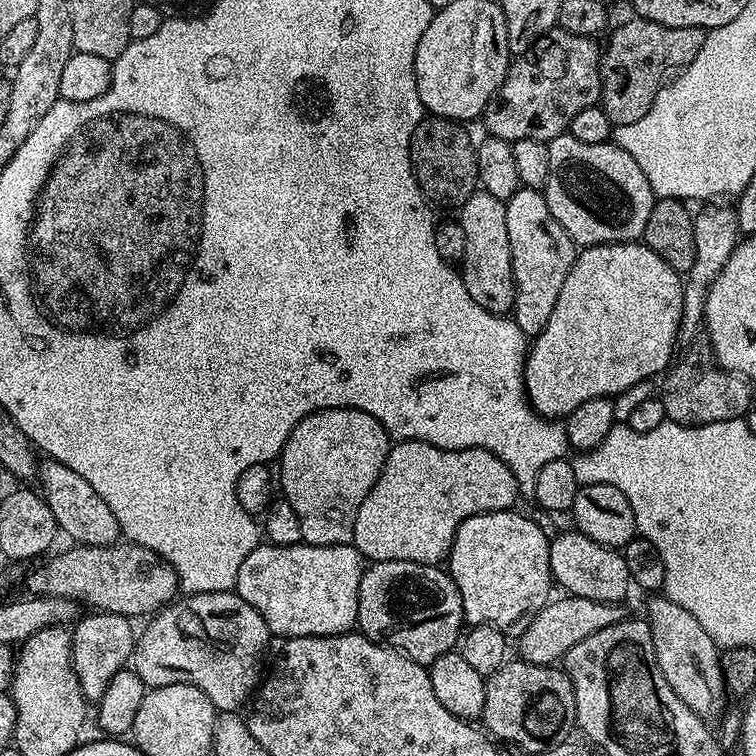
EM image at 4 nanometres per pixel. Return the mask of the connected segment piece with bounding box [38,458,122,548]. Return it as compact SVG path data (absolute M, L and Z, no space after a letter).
M44 458L38 464L38 488L42 493L46 506L54 514L54 522L61 533L69 536L76 546L98 546L106 548L121 539L122 533L118 526L118 518L114 518L114 510L106 506L102 494L82 478L82 474L74 474L70 466L61 460Z

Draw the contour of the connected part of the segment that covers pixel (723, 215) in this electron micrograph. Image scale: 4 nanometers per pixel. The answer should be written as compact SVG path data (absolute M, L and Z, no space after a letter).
M704 206L699 213L695 213L692 225L694 226L694 266L686 273L684 280L684 305L682 306L682 318L680 319L680 334L678 337L681 345L687 346L701 335L704 323L704 307L710 286L714 278L726 266L730 254L736 249L738 237L741 235L740 227L736 221L735 207L712 208L716 206Z

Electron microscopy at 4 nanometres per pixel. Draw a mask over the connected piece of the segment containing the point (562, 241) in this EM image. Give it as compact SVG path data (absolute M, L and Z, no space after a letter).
M521 186L506 202L506 231L510 233L510 258L512 259L512 277L516 293L512 303L511 319L515 320L518 330L522 330L529 338L544 329L550 322L550 313L554 311L554 302L558 302L558 293L562 290L562 282L566 282L566 274L570 274L570 266L576 260L577 245L562 230L562 226L550 214L550 206L546 202L543 191L538 188Z

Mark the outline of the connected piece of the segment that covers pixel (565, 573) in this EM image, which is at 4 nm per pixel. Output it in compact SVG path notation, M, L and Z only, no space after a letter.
M578 530L572 532L560 532L553 535L548 541L550 546L550 570L553 581L564 587L563 591L570 596L590 598L594 602L606 602L607 604L619 604L625 598L630 581L626 562L623 555L617 549L607 548L594 538L582 534Z

